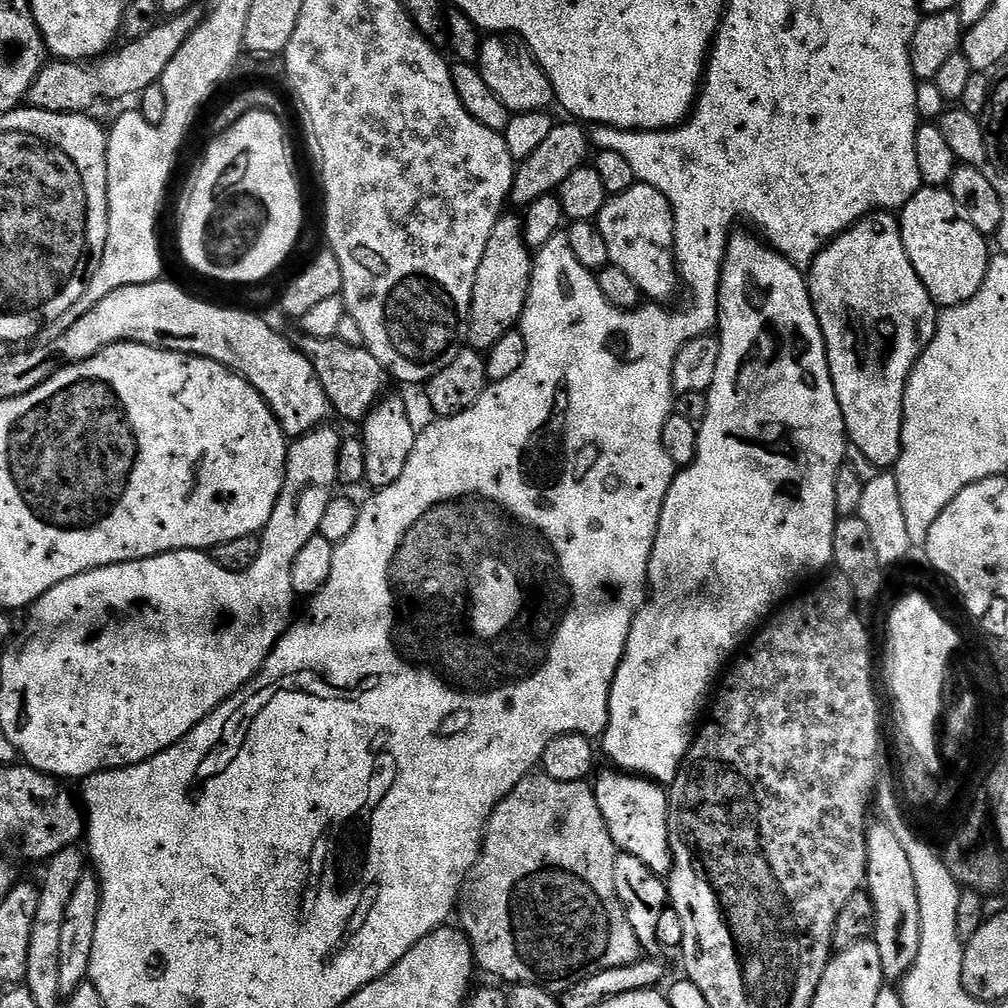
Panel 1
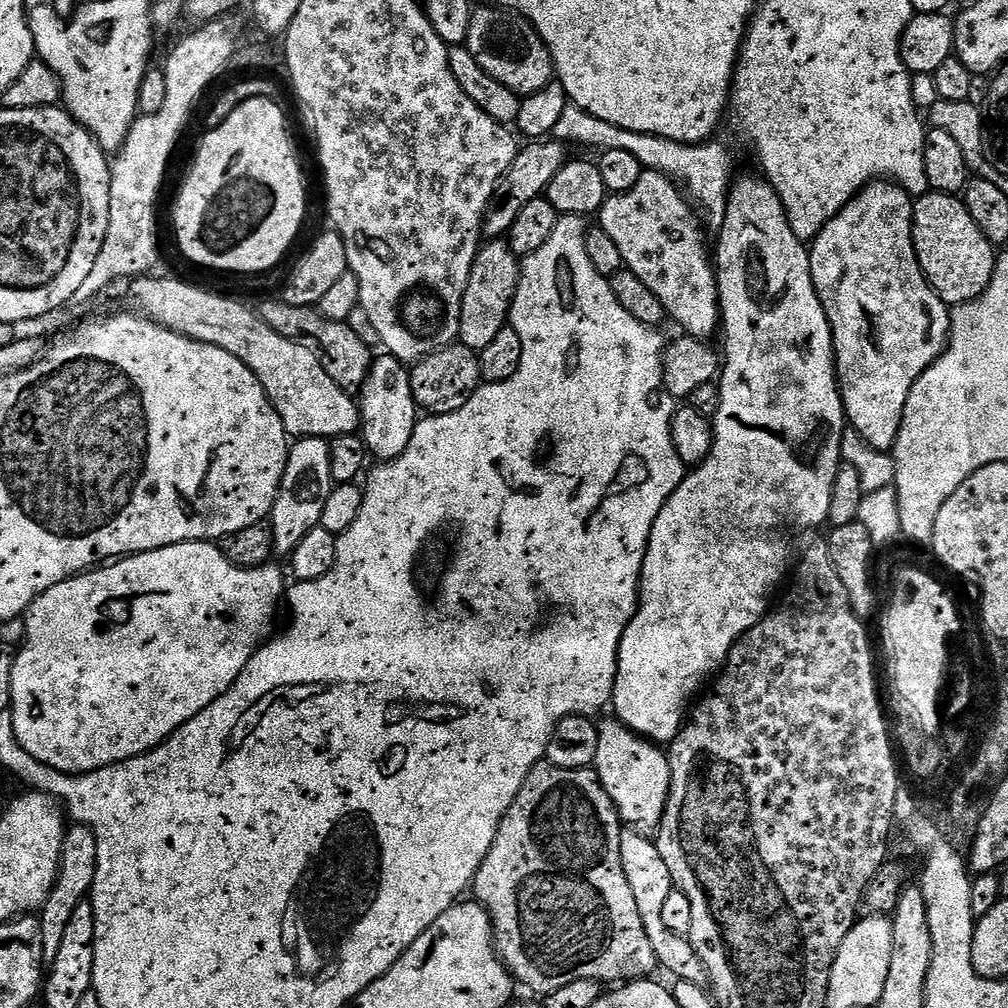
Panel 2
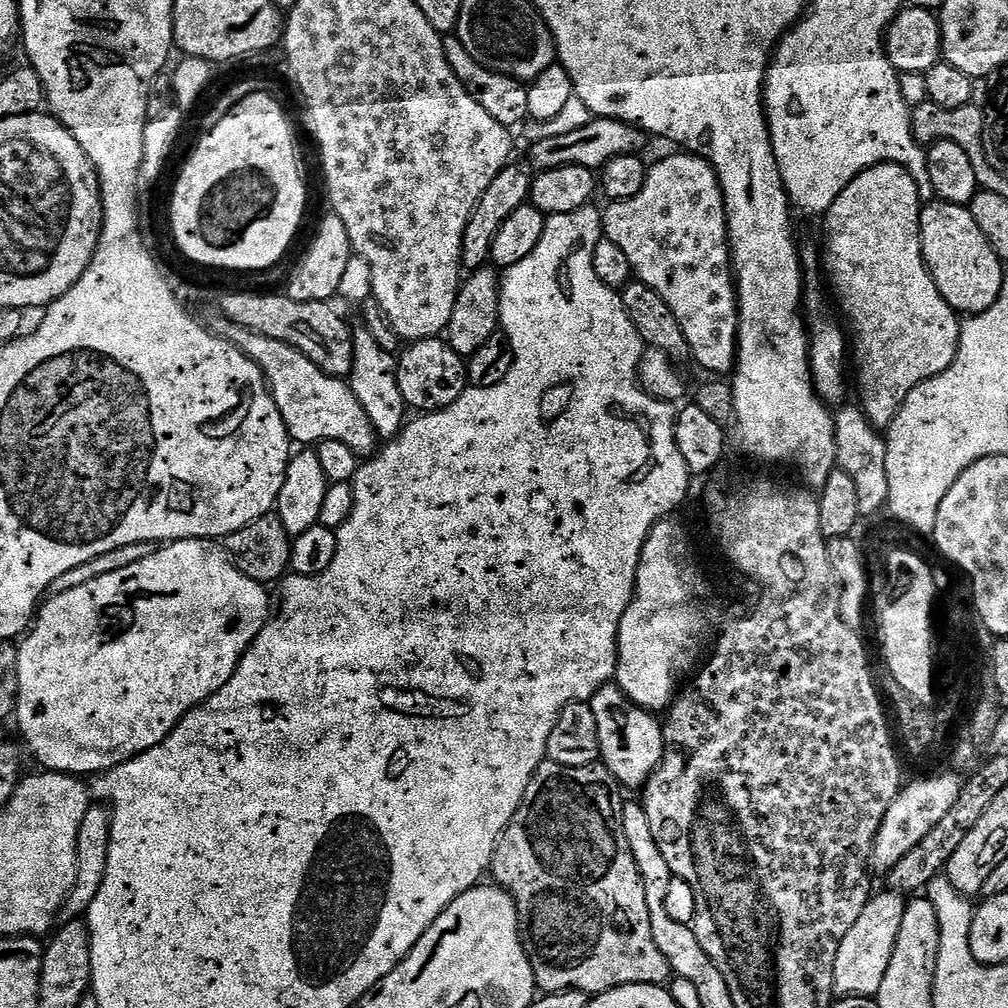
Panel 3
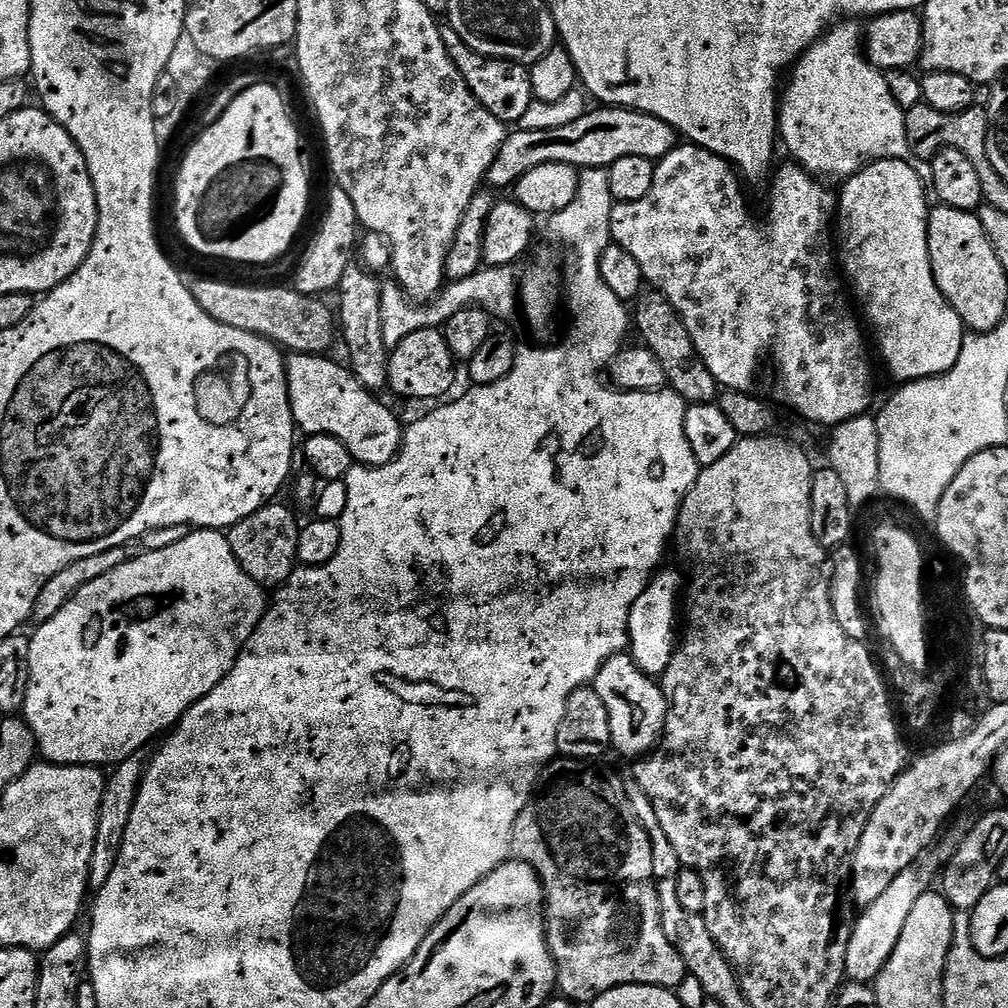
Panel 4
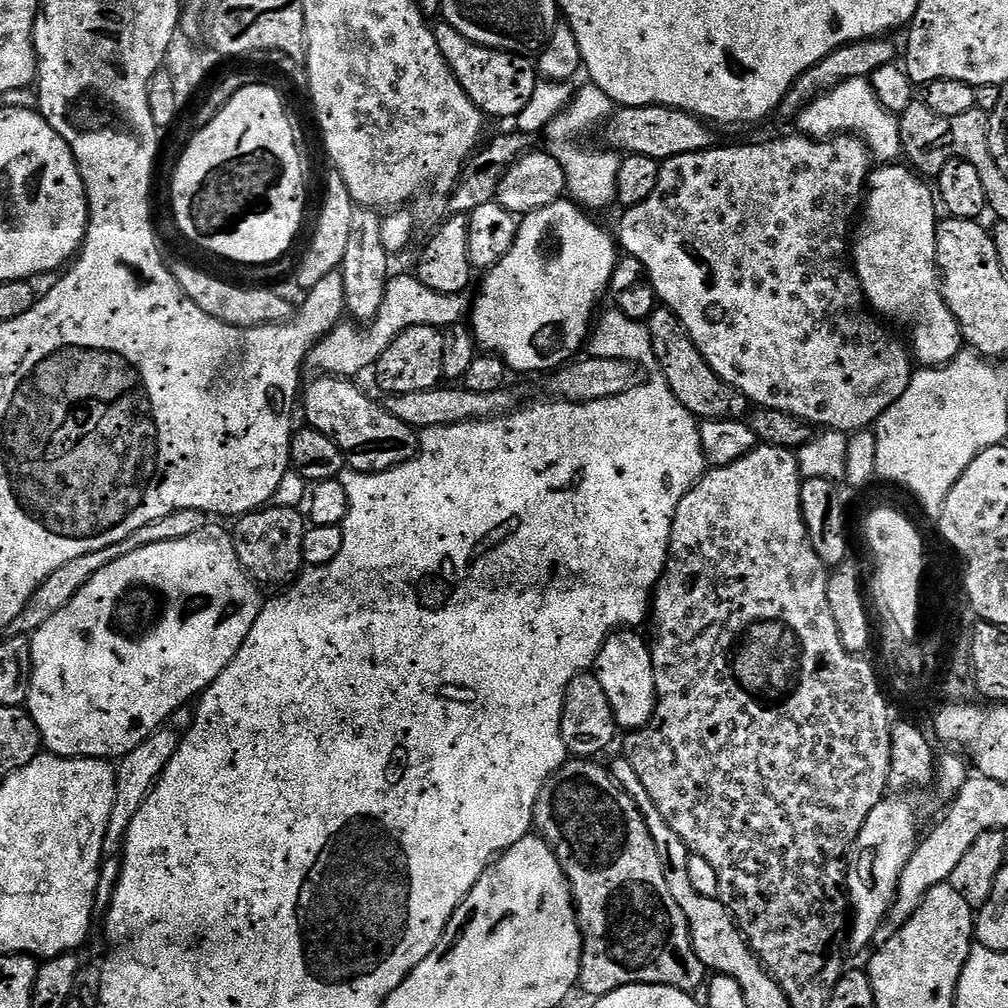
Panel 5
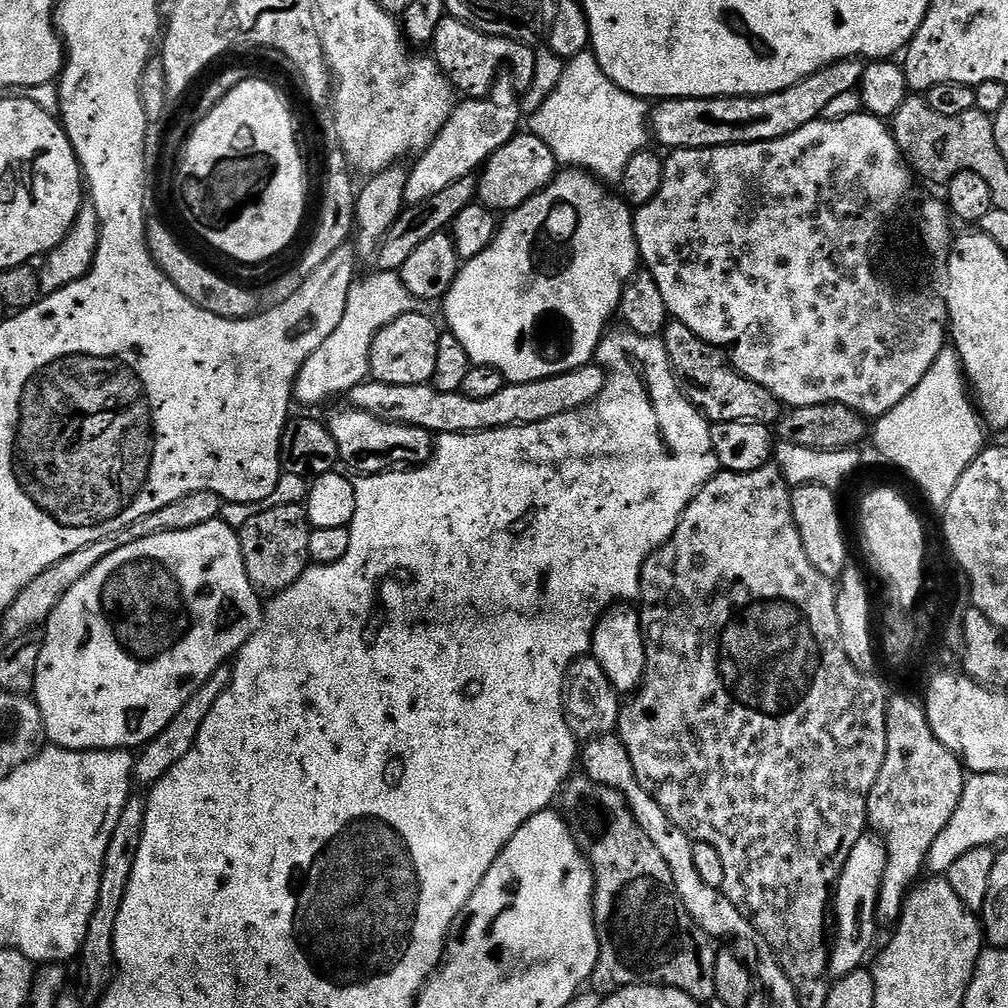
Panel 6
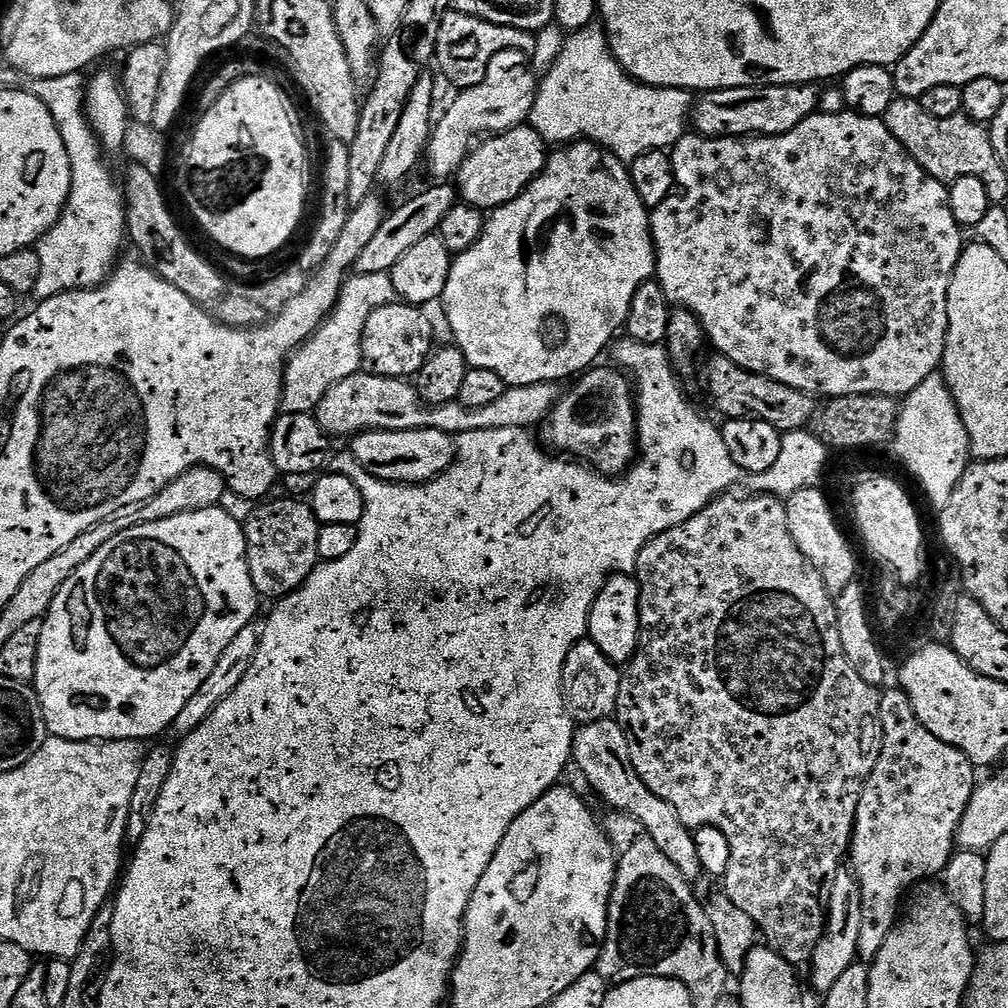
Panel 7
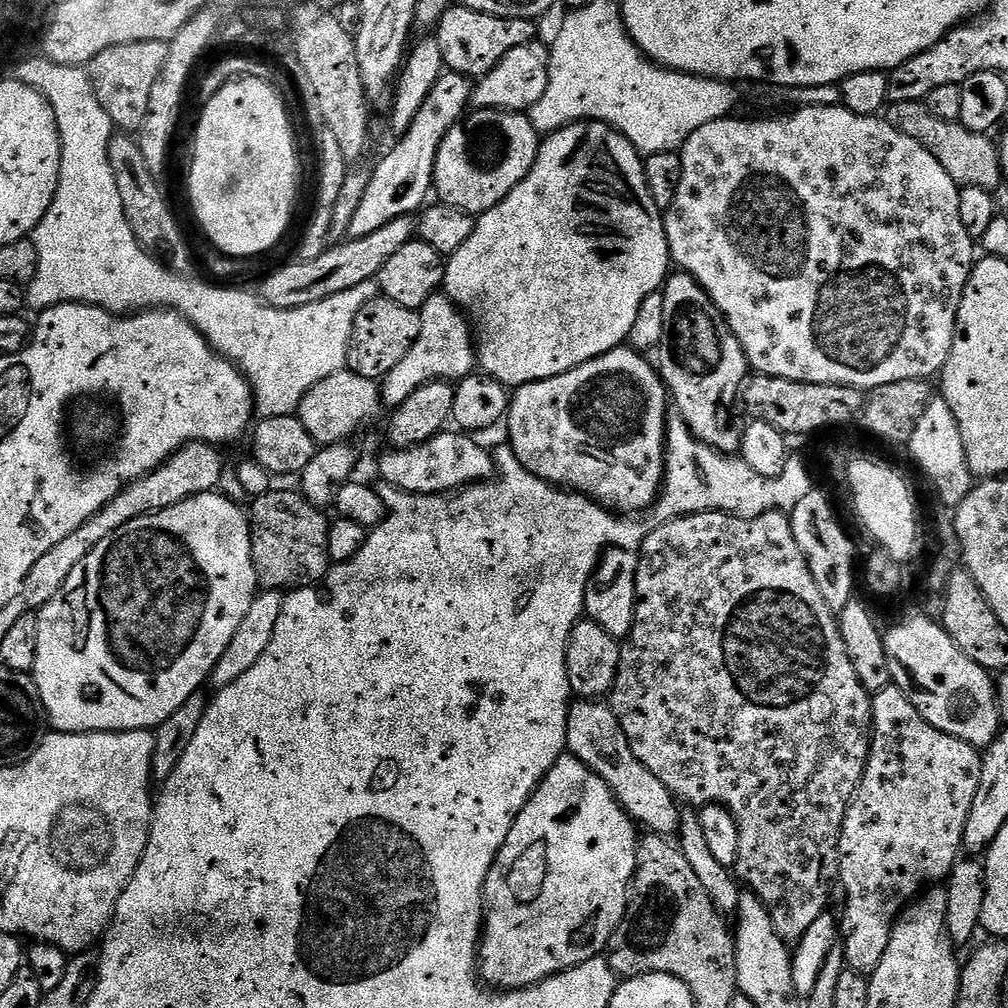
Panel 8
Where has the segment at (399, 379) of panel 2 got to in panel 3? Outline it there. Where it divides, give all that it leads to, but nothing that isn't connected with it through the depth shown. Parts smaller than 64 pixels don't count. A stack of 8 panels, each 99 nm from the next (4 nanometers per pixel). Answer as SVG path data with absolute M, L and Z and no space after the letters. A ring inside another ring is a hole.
M356 328L352 333L354 342L354 362L350 383L354 398L362 402L362 410L366 410L366 418L374 426L377 437L388 442L400 435L405 423L406 405L402 398L402 390L398 390L397 357L385 350L377 333L368 328Z

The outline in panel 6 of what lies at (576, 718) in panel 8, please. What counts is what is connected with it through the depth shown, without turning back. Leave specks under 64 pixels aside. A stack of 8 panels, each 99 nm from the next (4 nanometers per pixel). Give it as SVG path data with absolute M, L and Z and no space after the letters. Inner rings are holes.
M619 735L596 736L593 740L587 741L582 748L582 772L594 782L618 790L618 794L626 798L628 809L634 814L638 826L646 834L646 838L654 842L658 854L662 854L663 860L666 861L666 866L670 870L670 878L674 878L676 897L682 902L690 918L694 918L696 925L707 936L712 937L716 942L737 940L740 944L748 944L751 940L757 939L754 926L748 921L747 916L743 916L732 905L730 898L726 898L721 889L706 886L706 882L702 882L698 869L694 867L694 850L692 849L694 842L685 832L678 830L678 826L670 822L666 810L662 810L662 806L658 806L658 802L654 802L654 798L650 798L646 790L642 790L634 774L634 762L630 762L630 754L626 754L626 746L620 741Z

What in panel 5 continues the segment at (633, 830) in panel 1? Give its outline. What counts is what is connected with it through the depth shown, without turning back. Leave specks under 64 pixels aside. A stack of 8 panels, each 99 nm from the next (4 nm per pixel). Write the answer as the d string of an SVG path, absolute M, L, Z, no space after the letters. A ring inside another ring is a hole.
M617 630L608 637L598 654L594 668L598 682L602 682L602 690L606 690L606 698L610 698L612 713L616 719L616 727L620 730L644 728L656 709L656 683L652 669L652 650L647 639L640 637L636 630Z

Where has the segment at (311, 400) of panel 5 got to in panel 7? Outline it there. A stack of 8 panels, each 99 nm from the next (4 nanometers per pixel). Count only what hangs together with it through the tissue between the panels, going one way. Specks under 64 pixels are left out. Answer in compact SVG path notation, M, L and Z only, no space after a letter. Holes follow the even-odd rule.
M419 428L401 432L360 432L351 437L352 460L374 478L388 484L427 484L445 472L456 458L453 437L442 430Z

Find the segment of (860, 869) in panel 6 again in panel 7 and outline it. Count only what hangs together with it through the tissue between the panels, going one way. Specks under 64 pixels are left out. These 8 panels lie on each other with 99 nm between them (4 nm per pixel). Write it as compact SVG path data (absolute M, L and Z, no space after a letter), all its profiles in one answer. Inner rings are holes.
M841 870L838 878L834 878L834 890L828 903L828 918L824 926L824 936L812 955L810 971L812 971L812 988L817 994L823 994L838 982L839 976L850 966L857 963L860 951L858 938L862 934L864 919L864 903L860 897L860 884L851 871Z

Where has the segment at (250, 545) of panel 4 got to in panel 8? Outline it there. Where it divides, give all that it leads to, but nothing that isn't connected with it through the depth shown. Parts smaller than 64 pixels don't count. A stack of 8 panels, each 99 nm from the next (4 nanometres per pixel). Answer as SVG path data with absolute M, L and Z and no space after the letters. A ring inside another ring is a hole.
M270 490L266 494L255 497L251 501L252 512L250 508L250 527L252 530L252 565L256 571L256 582L261 589L264 590L295 590L298 588L310 588L319 585L324 577L328 575L328 569L333 567L332 559L330 558L330 550L328 549L328 525L329 517L324 517L325 513L315 505L308 503L299 491L293 492L276 492Z

